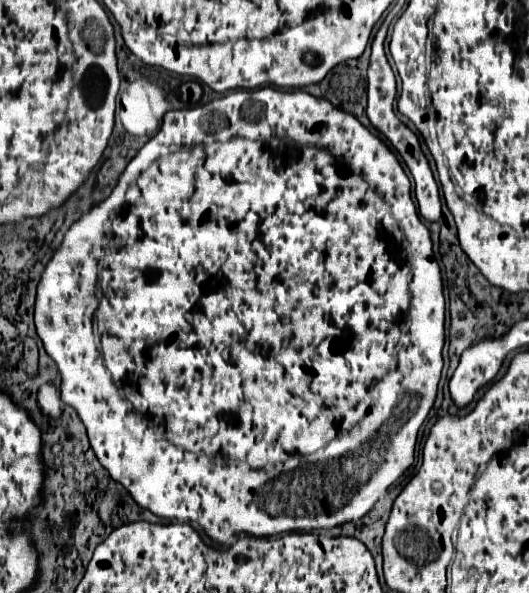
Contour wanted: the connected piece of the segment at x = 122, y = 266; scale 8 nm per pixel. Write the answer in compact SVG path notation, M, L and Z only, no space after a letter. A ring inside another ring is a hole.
M265 86L265 88L257 88L257 90L233 90L233 92L229 92L229 94L225 94L225 96L221 96L221 98L215 98L215 100L211 100L211 102L207 102L207 104L201 104L201 106L195 106L195 108L183 108L183 110L169 110L169 112L167 112L167 114L165 114L165 116L163 116L163 126L161 126L161 130L159 130L159 132L157 132L157 134L155 134L155 136L153 136L153 138L151 138L151 140L149 140L149 142L147 142L147 144L145 144L145 146L143 146L143 148L141 148L141 150L139 150L139 152L137 152L137 154L135 154L135 156L133 156L133 158L131 158L131 162L129 162L129 164L127 164L127 168L125 168L125 172L123 172L123 174L121 174L121 176L119 176L119 182L117 182L117 184L115 184L115 188L113 188L113 192L111 192L111 194L109 194L109 196L107 196L107 198L105 198L105 200L103 200L103 202L99 202L99 204L97 204L97 206L93 206L93 208L91 208L91 210L89 210L89 212L87 212L87 214L83 214L83 216L81 216L81 218L79 218L79 220L77 220L77 222L75 222L75 224L73 224L73 226L71 226L71 228L69 228L69 232L67 232L67 234L65 234L65 238L63 238L63 242L61 242L61 244L59 244L59 248L57 248L57 252L55 252L55 254L53 254L53 258L51 258L51 260L49 260L49 264L47 264L47 268L45 268L45 270L43 270L43 274L41 274L41 280L39 280L39 284L37 284L37 300L35 300L35 326L37 326L37 334L39 334L39 338L41 338L41 342L43 342L43 348L45 348L45 352L47 352L47 354L49 354L49 356L51 356L51 358L53 358L53 360L55 360L55 364L57 364L57 368L59 368L59 372L61 372L61 400L63 400L63 402L65 402L65 404L69 404L69 406L73 406L73 408L75 408L75 410L77 410L77 414L79 414L79 418L81 418L81 422L83 422L83 424L85 424L85 428L87 428L87 436L89 436L89 444L91 444L91 448L93 448L93 452L95 452L95 456L97 456L97 460L99 460L99 462L101 462L101 466L103 466L103 468L107 468L107 472L109 472L109 476L111 476L111 478L113 478L113 480L115 480L115 482L119 482L119 484L123 484L123 488L125 488L125 490L127 490L127 492L129 492L129 494L131 494L131 498L133 498L133 500L135 500L135 502L137 502L137 504L139 504L139 506L141 506L141 508L147 508L147 510L151 510L151 512L153 512L153 514L155 514L155 516L159 516L159 518L169 518L169 520L173 520L173 518L181 518L181 520L193 520L193 522L197 522L197 524L201 524L201 526L203 526L203 530L205 530L205 534L207 534L207 536L209 536L209 538L211 538L211 540L215 540L215 542L219 542L219 544L225 544L225 542L227 542L227 540L229 540L229 538L231 538L231 536L237 536L237 534L249 534L249 536L257 536L257 538L263 538L263 536L277 536L277 534L283 534L283 532L299 532L299 530L329 530L329 528L333 528L333 526L341 526L341 524L345 524L345 522L351 522L351 520L359 520L359 518L363 518L363 516L365 516L365 514L367 514L367 512L369 512L369 510L371 510L371 508L373 508L373 506L375 506L375 502L377 502L377 500L379 500L379 496L381 496L381 494L383 494L383 492L385 492L385 490L387 490L387 488L389 488L389 486L391 486L391 484L393 484L393 482L395 482L395 480L397 480L397 478L399 478L399 476L401 476L401 474L403 474L403 472L405 472L405 470L407 470L407 468L409 468L409 466L411 466L411 464L413 464L413 463L414 463L414 454L415 454L415 442L417 442L417 432L419 432L419 428L421 428L421 424L423 424L423 422L425 422L425 418L427 418L427 414L429 414L429 410L431 410L431 408L433 408L433 402L435 402L435 396L437 396L437 384L439 384L439 378L441 378L441 370L443 370L443 356L441 356L441 352L443 352L443 344L445 344L445 296L443 296L443 280L441 280L441 268L439 268L439 264L438 264L438 263L437 263L437 261L436 261L436 259L435 259L435 258L434 258L434 256L433 256L433 250L431 250L431 248L433 248L433 246L431 246L431 238L429 238L429 230L427 230L427 226L425 226L425 224L423 224L423 222L421 222L421 220L420 220L420 216L419 216L419 214L418 214L418 212L417 212L417 208L416 208L416 206L415 206L415 204L414 204L414 202L413 202L413 200L411 200L411 182L409 182L409 178L407 178L407 174L405 174L405 170L403 170L403 168L401 168L401 164L399 164L399 160L397 160L397 156L395 156L395 154L393 154L393 152L391 152L391 148L389 148L389 146L387 146L387 144L385 144L385 142L381 142L381 140L379 140L379 138L377 138L377 136L375 136L375 134L371 134L371 132L369 132L369 130L367 130L367 128L365 128L365 126L363 126L363 124L361 124L361 122L359 122L359 120L357 120L357 118L355 118L355 116L353 116L353 114L349 114L349 112L343 112L343 110L339 110L339 108L335 108L335 106L333 106L333 104L331 104L331 102L329 102L329 100L325 100L325 98L317 98L317 96L311 96L311 94L309 94L309 92L303 92L303 90L289 90L289 92L287 92L287 90L277 90L277 88L271 88L271 86ZM395 256L403 256L403 262L395 262ZM93 318L95 318L95 320L97 320L97 336L99 336L99 344L97 344L97 340L95 340L95 338L93 338ZM375 440L381 440L381 446L383 446L383 454L379 454L379 456L367 456L367 454L373 454L373 450L371 450L371 446L365 446L365 444L367 444L367 442L371 442L371 444L375 444Z

